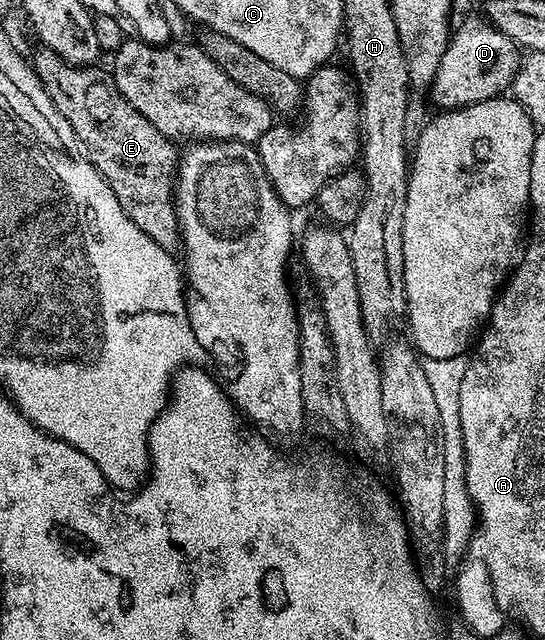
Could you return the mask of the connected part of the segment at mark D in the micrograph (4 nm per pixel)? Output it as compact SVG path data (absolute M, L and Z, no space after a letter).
M478 16L467 17L458 28L456 25L452 29L431 89L432 103L434 100L438 109L466 108L468 104L498 99L510 91L513 75L521 66L523 56L516 42L490 24L488 19Z

